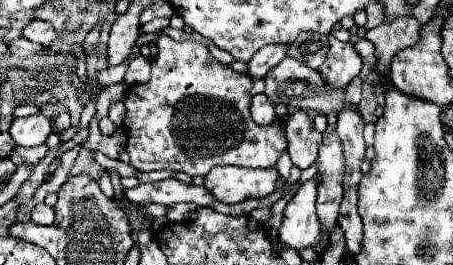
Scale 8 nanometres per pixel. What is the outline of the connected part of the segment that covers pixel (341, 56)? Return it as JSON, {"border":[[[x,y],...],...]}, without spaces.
{"border":[[[329,36],[329,54],[323,68],[319,68],[327,82],[335,84],[337,88],[347,86],[355,76],[359,76],[361,66],[361,56],[357,54],[353,44],[339,42],[337,38]]]}

